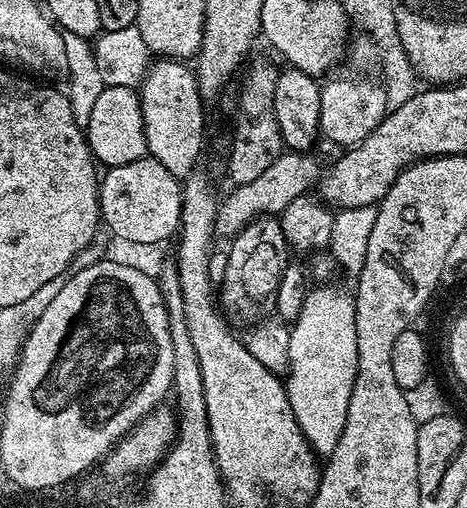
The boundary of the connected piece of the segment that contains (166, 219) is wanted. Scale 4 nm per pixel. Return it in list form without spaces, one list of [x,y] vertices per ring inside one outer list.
[[[145,155],[132,163],[109,168],[100,177],[100,215],[106,229],[108,225],[111,236],[122,236],[132,242],[168,243],[177,236],[180,227],[183,194],[181,178],[170,175],[170,171],[166,171],[158,159]]]

